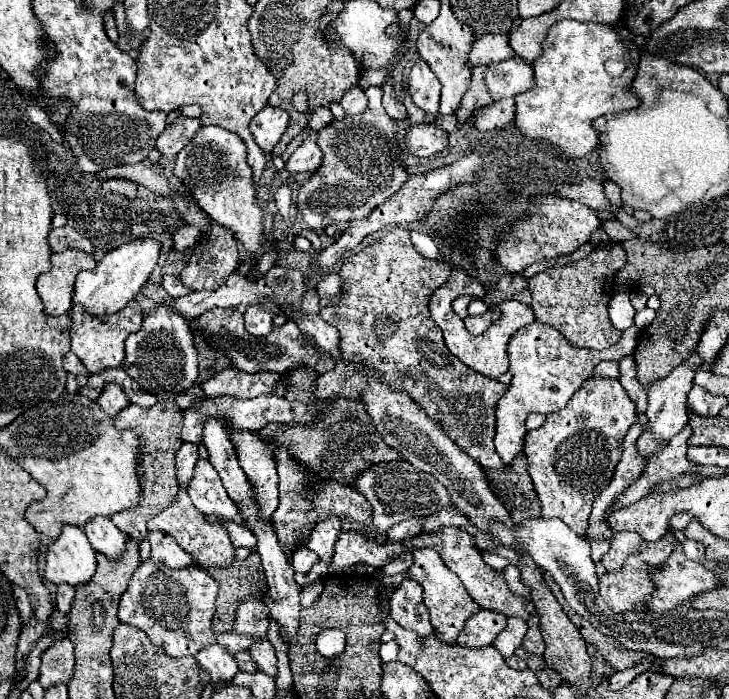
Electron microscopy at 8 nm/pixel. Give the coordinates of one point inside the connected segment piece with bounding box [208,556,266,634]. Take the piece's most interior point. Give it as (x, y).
(242, 579)

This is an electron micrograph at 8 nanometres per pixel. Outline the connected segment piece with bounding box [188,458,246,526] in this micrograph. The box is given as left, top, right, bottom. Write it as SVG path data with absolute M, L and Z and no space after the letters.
M198 458L194 466L194 476L188 484L188 494L192 498L192 504L202 514L218 514L224 516L236 524L244 524L242 518L238 518L238 508L234 502L230 502L230 496L226 494L222 480L218 478L212 464L204 458Z

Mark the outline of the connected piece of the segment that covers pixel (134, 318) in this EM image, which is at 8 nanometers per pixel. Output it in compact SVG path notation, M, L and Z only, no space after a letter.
M130 302L126 310L120 310L120 314L110 314L110 318L90 318L90 314L82 310L82 306L74 306L70 318L72 318L72 330L70 330L72 352L82 360L82 364L90 374L122 366L126 356L124 340L128 334L138 332L142 326L142 310L136 302Z

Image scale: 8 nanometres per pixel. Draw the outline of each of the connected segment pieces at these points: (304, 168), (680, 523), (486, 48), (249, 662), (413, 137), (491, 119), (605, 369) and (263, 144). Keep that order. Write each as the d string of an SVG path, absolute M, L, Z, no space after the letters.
M312 132L310 138L304 140L304 144L290 156L288 164L286 164L286 170L288 172L314 172L322 166L322 150L316 142L316 136Z
M680 512L680 514L676 514L676 516L670 520L670 528L672 528L672 530L686 530L686 526L688 526L690 520L692 520L692 514L690 514L690 512Z
M486 34L474 40L466 66L486 66L490 62L500 62L516 56L508 44L508 34Z
M248 650L240 652L240 654L238 654L238 658L236 658L236 662L238 662L238 666L240 666L242 670L246 670L246 672L254 672L254 670L258 670L258 666L254 666L256 662L254 662L254 658L250 656L250 652L248 652Z
M432 124L410 126L404 134L404 148L414 156L432 156L448 144L448 134Z
M514 98L498 100L488 106L482 106L476 114L470 118L470 126L476 130L500 130L514 122Z
M600 362L594 368L594 376L608 376L608 378L618 378L620 374L620 366L618 362Z
M264 106L250 122L250 130L264 152L272 152L276 142L282 138L290 124L290 114L286 110Z

